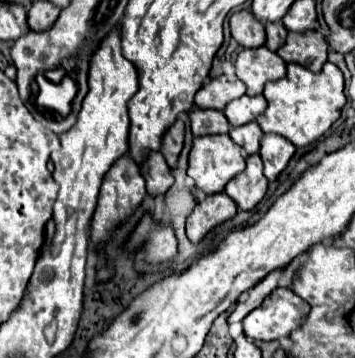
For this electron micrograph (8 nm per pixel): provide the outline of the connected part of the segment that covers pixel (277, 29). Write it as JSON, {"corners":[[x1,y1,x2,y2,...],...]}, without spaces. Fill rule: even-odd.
{"corners":[[282,22,278,24,266,24,266,46,276,52,284,42,286,42,286,36,288,36,288,30,284,28]]}

